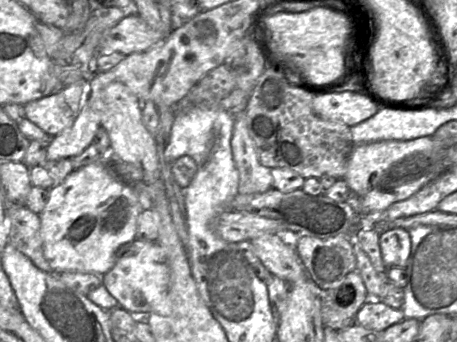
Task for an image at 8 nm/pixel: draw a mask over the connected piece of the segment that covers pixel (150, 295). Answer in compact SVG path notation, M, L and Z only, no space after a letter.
M135 238L117 252L115 265L102 275L102 283L124 310L142 313L171 313L168 296L170 267L164 249L157 241L142 241Z

